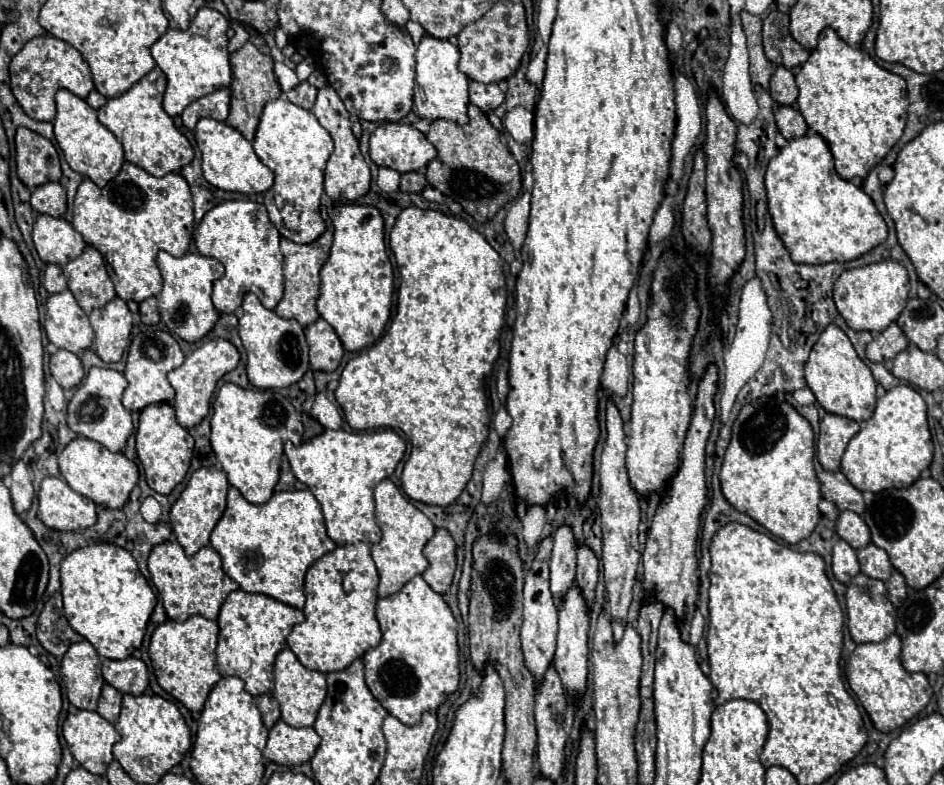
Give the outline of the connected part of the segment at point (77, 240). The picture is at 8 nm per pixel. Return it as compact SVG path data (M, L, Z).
M39 216L33 226L33 244L45 264L65 266L85 250L81 234L65 220L53 216Z

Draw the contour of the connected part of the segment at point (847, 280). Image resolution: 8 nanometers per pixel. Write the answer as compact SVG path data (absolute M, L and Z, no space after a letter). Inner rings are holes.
M885 260L877 264L869 264L863 268L845 270L833 290L833 300L839 314L845 318L847 326L855 332L883 332L891 322L901 314L909 292L909 276L905 266L895 260Z

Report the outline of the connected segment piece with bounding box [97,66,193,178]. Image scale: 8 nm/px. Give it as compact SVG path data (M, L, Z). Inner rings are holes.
M155 66L147 76L143 76L131 90L117 98L109 98L105 106L99 108L99 122L109 128L115 138L123 144L125 160L147 170L151 176L165 176L169 172L179 172L183 166L191 164L193 148L189 140L175 128L173 118L163 110L163 94L167 88L165 74Z

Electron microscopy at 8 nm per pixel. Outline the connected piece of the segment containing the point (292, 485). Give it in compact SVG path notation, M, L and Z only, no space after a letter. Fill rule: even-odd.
M283 462L283 466L281 466L281 478L279 478L279 482L277 482L275 488L277 488L277 490L303 490L305 484L299 482L299 480L293 476L289 464Z

